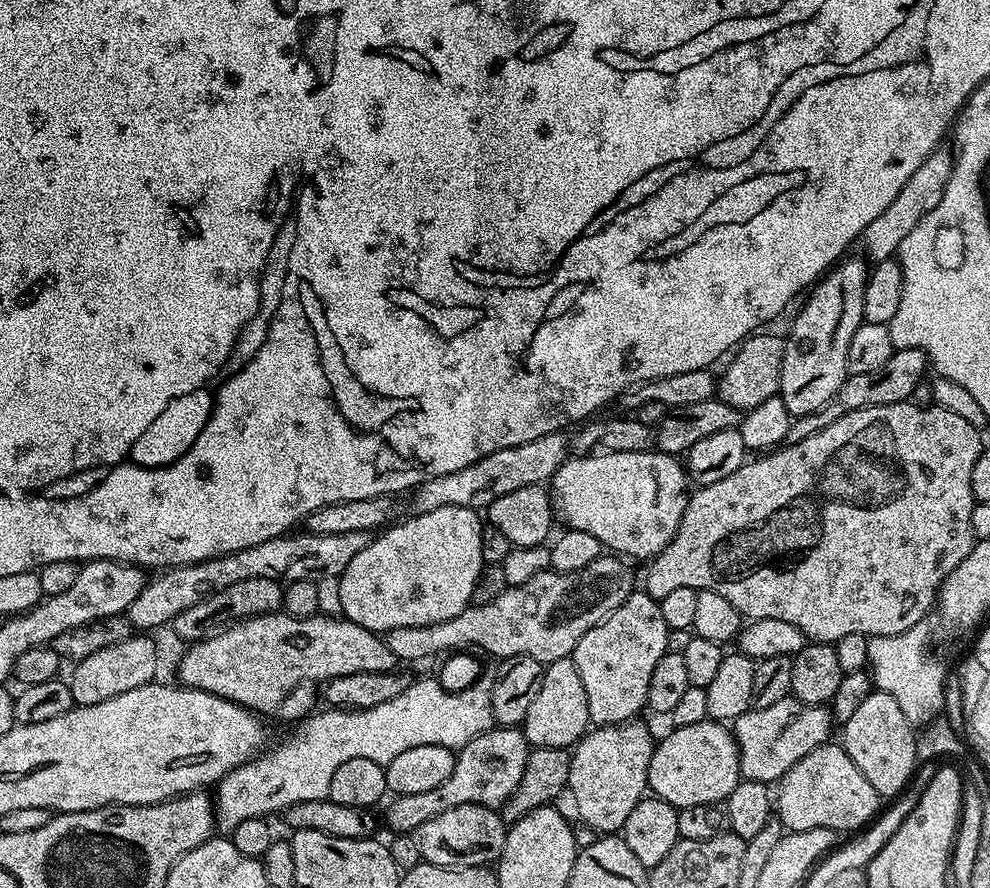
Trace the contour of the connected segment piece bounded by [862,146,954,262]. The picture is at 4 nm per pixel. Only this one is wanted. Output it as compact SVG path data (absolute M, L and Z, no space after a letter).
M935 148L926 158L926 162L922 162L922 166L918 166L918 170L910 174L910 182L906 182L906 186L898 190L898 198L894 198L894 202L890 202L890 206L886 206L886 210L882 210L882 214L878 214L878 218L874 218L870 226L866 226L862 245L868 251L866 256L869 261L893 259L900 251L902 238L906 238L906 234L910 234L910 230L914 230L914 226L918 226L918 222L922 222L922 218L926 218L926 214L930 214L930 210L938 206L938 202L942 202L946 182L950 182L952 177L954 159L953 153L947 152L946 148Z

